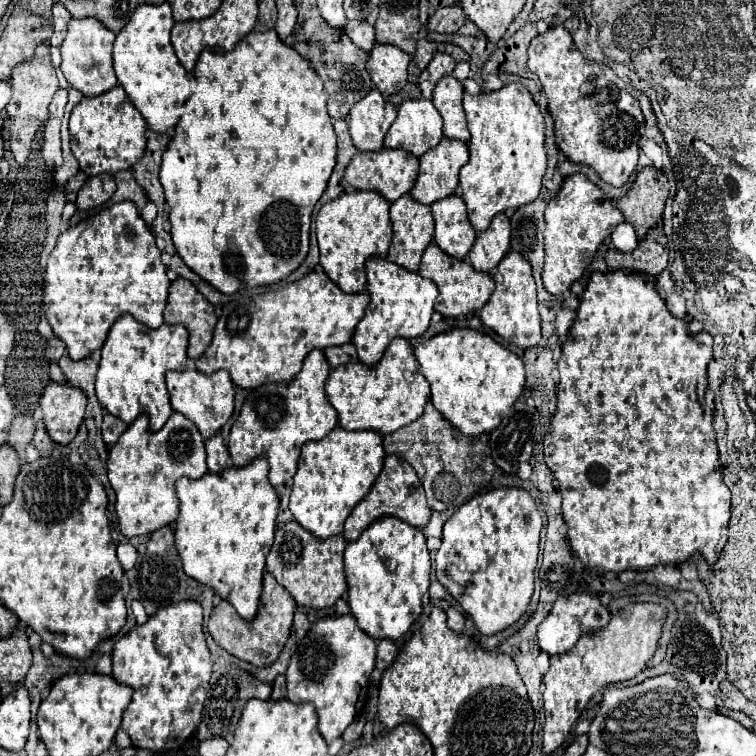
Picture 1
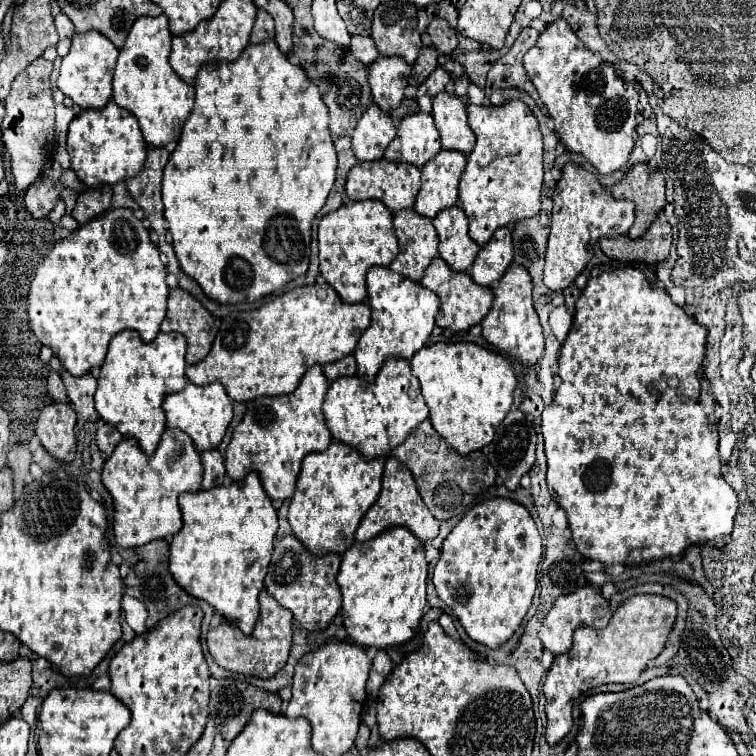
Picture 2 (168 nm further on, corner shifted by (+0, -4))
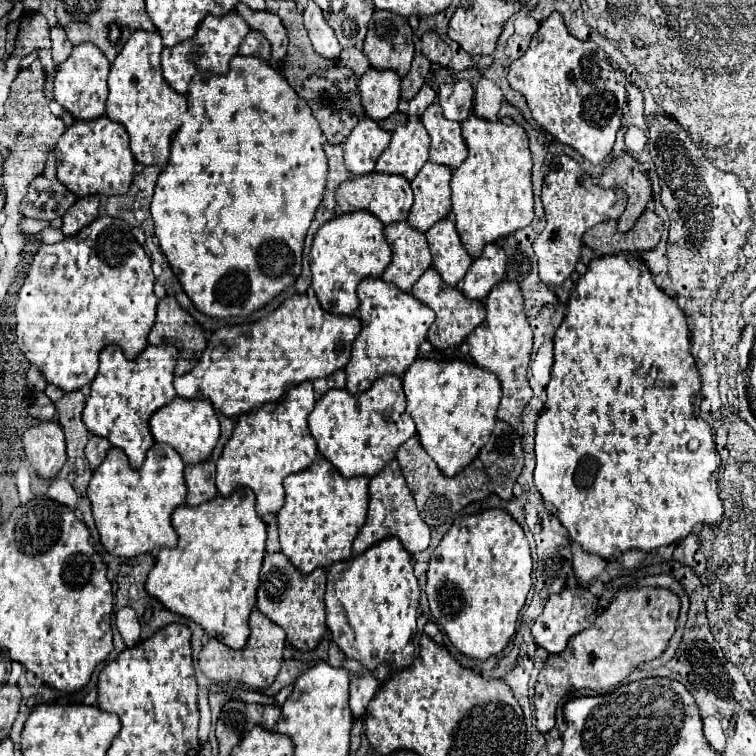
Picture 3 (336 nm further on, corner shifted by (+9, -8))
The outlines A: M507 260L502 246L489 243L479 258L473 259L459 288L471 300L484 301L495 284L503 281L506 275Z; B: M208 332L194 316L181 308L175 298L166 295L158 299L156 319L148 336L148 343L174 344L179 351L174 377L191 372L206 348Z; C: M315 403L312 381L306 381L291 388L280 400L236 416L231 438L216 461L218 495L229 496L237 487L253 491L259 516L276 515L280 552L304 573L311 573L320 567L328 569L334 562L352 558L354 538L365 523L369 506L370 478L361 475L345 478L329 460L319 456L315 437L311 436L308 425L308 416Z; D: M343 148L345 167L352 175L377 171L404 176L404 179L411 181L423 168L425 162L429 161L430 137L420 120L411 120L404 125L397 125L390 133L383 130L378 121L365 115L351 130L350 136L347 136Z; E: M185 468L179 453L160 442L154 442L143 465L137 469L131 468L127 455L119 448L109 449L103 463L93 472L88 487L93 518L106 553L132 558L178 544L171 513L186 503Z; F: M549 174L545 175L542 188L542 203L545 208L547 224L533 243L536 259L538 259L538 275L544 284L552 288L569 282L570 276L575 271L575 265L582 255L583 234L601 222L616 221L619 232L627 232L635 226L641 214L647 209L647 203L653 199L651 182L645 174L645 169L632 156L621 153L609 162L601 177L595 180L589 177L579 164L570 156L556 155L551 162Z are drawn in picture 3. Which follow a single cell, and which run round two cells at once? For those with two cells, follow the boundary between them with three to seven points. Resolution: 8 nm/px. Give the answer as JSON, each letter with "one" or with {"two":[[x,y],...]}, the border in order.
{"A":"one","B":"one","C":{"two":[[318,455],[307,467],[291,473],[282,482],[284,502],[276,515]]},"D":{"two":[[391,133],[388,145],[375,160],[374,170]]},"E":"one","F":{"two":[[597,180],[596,182],[601,187],[618,187],[627,196],[625,207],[616,221]]}}

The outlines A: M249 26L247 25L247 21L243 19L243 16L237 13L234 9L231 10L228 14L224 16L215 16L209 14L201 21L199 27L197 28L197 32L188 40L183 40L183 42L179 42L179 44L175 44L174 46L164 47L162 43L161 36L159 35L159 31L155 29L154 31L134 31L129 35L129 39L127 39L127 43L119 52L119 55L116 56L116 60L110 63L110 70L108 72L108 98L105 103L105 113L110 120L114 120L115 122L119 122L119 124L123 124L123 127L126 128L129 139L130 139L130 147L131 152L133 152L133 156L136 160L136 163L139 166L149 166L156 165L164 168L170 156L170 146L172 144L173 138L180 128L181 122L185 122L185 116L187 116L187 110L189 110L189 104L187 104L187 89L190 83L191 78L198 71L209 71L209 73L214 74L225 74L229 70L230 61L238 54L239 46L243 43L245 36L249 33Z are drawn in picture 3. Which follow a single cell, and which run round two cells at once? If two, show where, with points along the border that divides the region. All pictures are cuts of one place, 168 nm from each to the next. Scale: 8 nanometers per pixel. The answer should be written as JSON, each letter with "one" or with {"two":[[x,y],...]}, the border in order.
{"A":{"two":[[163,46],[160,51],[161,75],[177,91],[186,94]]}}

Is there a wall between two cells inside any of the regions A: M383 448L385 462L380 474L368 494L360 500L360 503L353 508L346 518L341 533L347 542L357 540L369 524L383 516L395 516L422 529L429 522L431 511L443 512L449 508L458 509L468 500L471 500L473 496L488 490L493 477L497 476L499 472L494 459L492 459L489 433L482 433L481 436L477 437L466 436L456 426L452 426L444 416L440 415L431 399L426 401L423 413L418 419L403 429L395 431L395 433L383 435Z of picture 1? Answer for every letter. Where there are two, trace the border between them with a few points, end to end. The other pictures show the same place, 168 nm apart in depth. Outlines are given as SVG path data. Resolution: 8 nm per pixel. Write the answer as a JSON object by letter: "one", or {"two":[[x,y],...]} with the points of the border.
{"A":{"two":[[385,455],[398,454],[409,464],[419,479],[431,510]]}}

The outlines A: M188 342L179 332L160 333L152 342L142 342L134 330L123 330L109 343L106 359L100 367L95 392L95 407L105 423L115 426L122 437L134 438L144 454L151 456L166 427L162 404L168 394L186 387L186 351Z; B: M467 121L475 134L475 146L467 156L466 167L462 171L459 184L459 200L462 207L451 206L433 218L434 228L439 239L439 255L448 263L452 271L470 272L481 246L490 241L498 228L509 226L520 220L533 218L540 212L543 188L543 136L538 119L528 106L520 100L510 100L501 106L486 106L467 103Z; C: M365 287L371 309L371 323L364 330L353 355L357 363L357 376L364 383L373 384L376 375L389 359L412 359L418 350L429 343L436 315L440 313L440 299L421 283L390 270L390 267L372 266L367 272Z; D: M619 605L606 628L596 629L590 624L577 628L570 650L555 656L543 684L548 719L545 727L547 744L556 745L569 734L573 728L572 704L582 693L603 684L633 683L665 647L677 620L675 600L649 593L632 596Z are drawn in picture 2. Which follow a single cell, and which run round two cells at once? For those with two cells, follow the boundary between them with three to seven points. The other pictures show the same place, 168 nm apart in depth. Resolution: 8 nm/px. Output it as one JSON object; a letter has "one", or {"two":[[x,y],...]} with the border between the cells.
{"A":"one","B":{"two":[[462,207],[461,209],[468,220],[468,234],[480,246]]},"C":"one","D":"one"}

